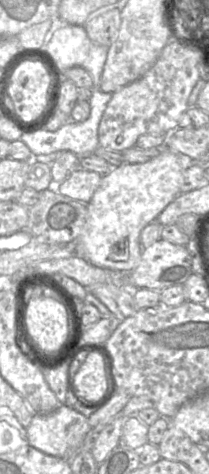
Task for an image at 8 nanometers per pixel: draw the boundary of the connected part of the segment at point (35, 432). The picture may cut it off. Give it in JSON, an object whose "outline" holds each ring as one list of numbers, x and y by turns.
{"outline":[[60,405,51,413,35,414,26,427,30,446,62,458,79,452,89,433,88,417,66,405]]}

